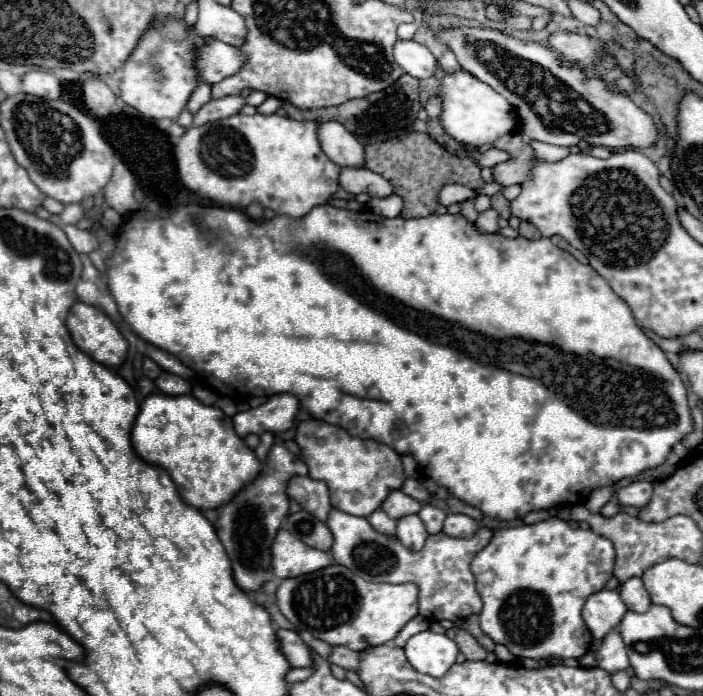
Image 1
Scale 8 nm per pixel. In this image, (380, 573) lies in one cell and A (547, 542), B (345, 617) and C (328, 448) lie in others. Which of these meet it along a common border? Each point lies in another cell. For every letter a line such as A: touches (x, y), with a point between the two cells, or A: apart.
A: touches (473, 573)
B: touches (382, 582)
C: touches (348, 512)

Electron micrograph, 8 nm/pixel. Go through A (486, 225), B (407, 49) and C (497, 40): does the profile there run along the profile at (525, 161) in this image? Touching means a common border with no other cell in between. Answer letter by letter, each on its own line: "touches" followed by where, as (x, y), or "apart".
A: apart
B: apart
C: touches (522, 138)

